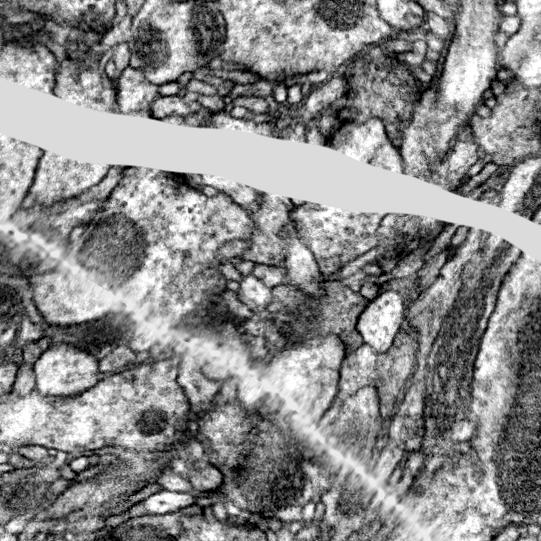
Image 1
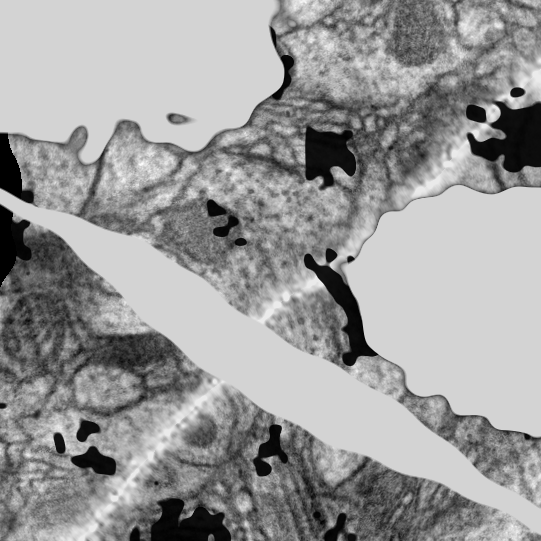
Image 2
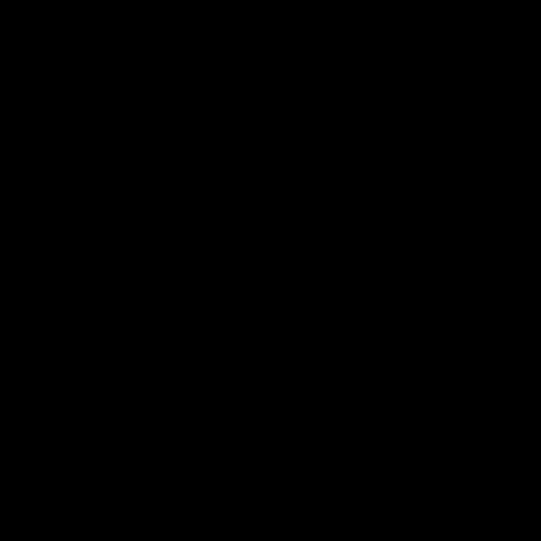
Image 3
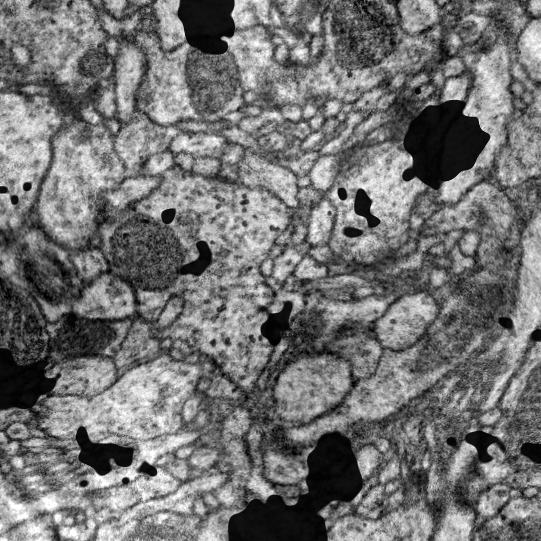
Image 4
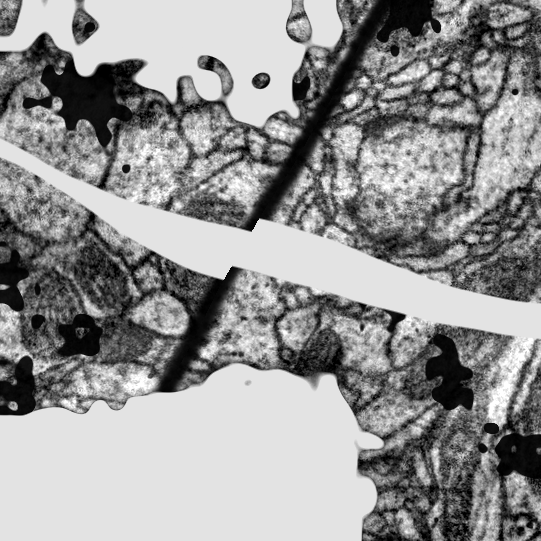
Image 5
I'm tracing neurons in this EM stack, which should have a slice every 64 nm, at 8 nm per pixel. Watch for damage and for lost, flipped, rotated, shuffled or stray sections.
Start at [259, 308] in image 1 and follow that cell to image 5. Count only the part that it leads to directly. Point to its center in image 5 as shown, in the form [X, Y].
[315, 220]

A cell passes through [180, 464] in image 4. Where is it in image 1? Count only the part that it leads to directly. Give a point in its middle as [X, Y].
[172, 481]

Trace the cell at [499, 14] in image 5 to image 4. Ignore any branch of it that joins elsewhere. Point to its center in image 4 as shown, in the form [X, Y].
[472, 27]

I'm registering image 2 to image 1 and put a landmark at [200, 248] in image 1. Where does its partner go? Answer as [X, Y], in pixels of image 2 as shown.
[295, 231]

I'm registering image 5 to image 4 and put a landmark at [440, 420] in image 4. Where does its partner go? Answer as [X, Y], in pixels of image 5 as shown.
[447, 444]

